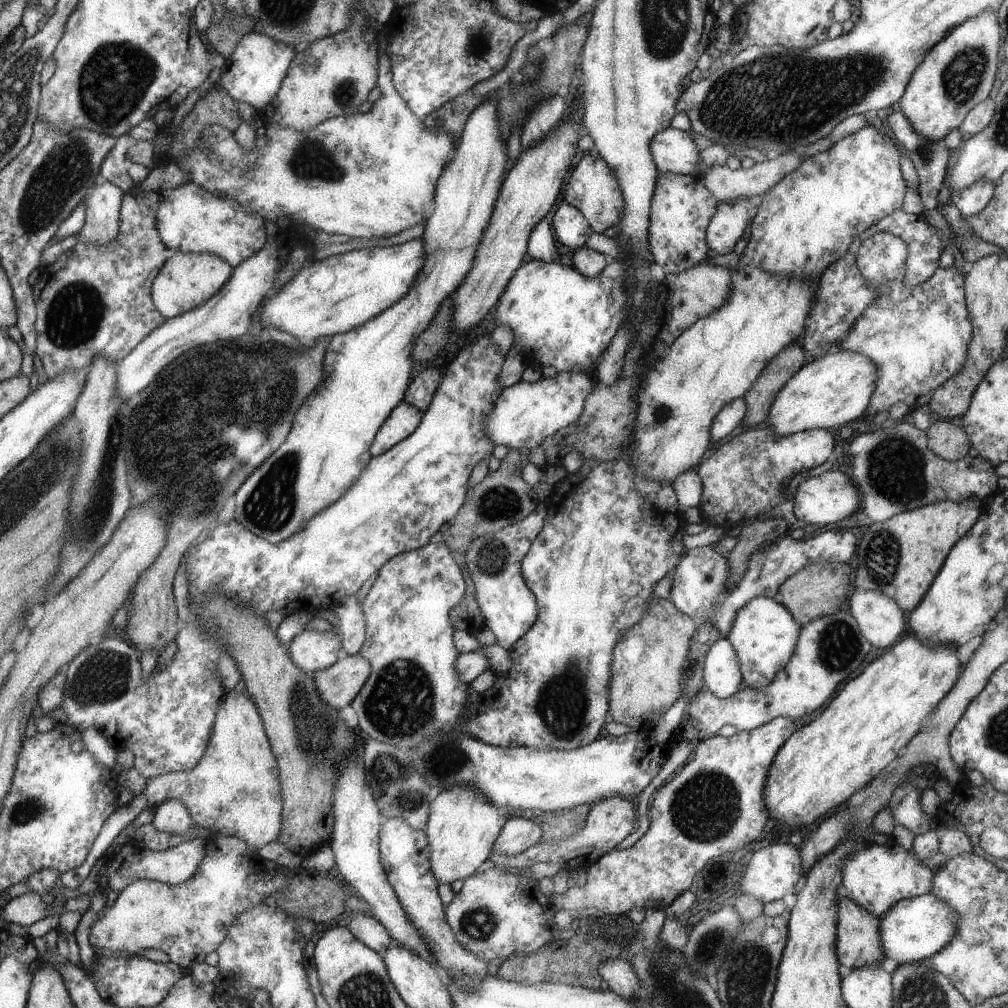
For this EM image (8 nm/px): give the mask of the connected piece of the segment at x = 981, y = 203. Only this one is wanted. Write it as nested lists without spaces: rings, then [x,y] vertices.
[[[980,179],[967,189],[952,191],[951,202],[954,203],[962,216],[967,217],[981,211],[992,200],[995,184]]]

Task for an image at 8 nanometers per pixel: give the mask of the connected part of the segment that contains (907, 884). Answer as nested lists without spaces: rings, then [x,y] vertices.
[[[892,839],[884,846],[874,842],[867,844],[865,849],[845,860],[842,873],[842,893],[879,918],[901,900],[930,893],[935,876],[935,872],[919,857],[893,842]]]

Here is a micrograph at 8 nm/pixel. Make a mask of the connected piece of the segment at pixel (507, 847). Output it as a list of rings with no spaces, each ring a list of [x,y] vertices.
[[[522,817],[507,819],[499,838],[493,847],[494,853],[506,854],[513,857],[523,854],[532,845],[543,840],[543,825],[539,820],[526,820]]]

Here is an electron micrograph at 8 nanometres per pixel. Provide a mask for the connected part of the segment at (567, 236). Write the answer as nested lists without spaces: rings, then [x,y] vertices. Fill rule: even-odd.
[[[563,201],[554,212],[551,228],[556,234],[556,240],[572,250],[577,250],[584,247],[586,240],[590,238],[590,227],[587,217],[580,209]]]

